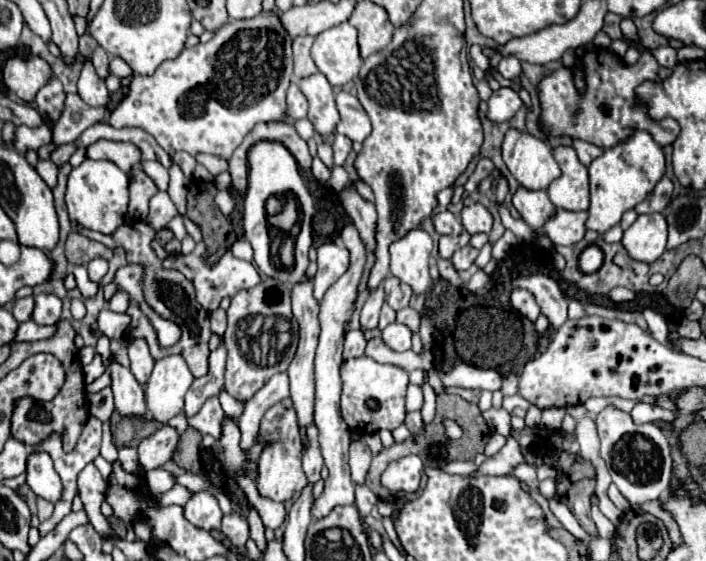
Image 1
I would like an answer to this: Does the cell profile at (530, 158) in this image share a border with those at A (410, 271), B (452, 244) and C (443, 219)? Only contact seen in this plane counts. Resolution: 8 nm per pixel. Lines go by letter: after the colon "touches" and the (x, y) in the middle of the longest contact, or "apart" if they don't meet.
A: apart
B: apart
C: apart

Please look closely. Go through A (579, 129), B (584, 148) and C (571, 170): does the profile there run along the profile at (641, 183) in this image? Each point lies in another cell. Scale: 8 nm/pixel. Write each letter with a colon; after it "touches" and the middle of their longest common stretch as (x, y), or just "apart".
A: touches (631, 134)
B: touches (595, 158)
C: touches (588, 188)

